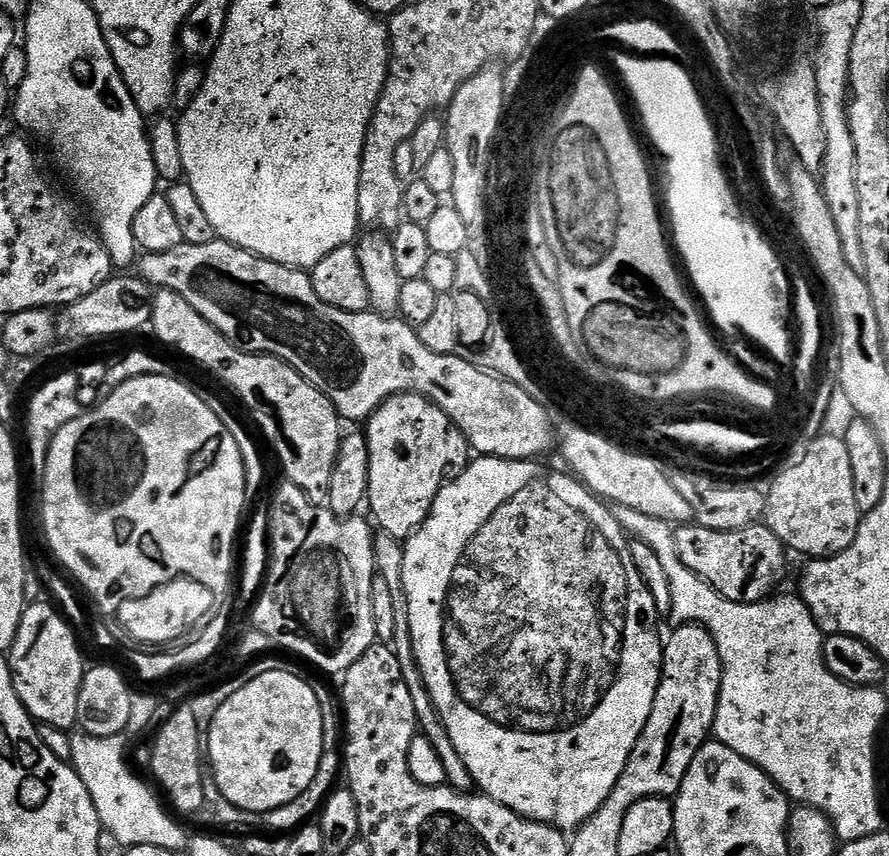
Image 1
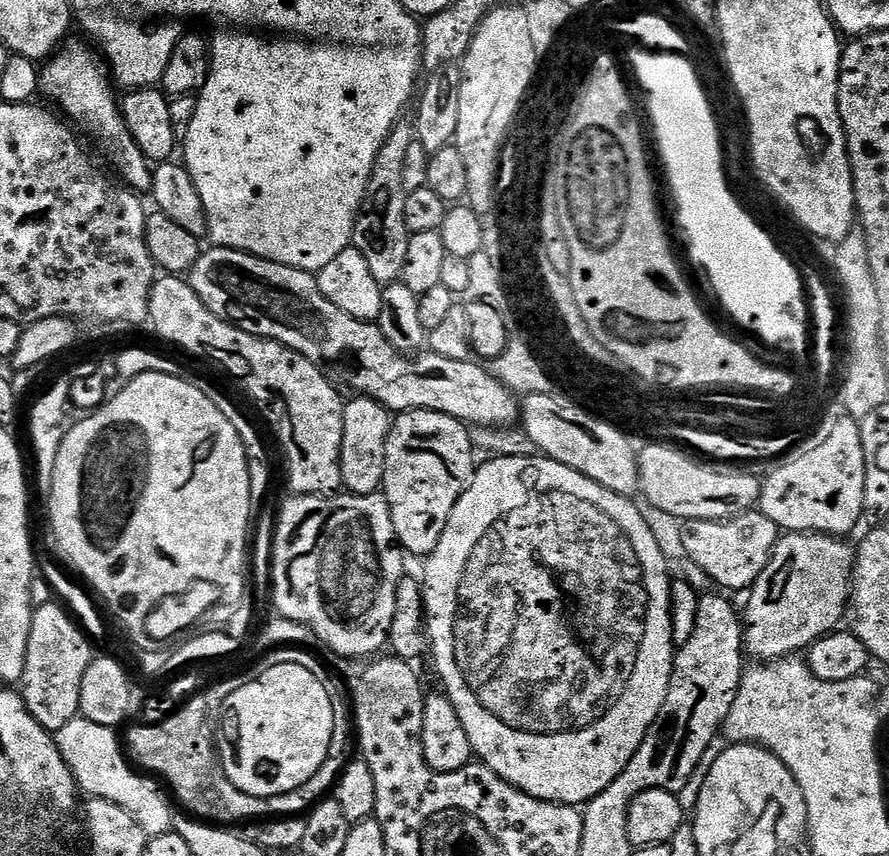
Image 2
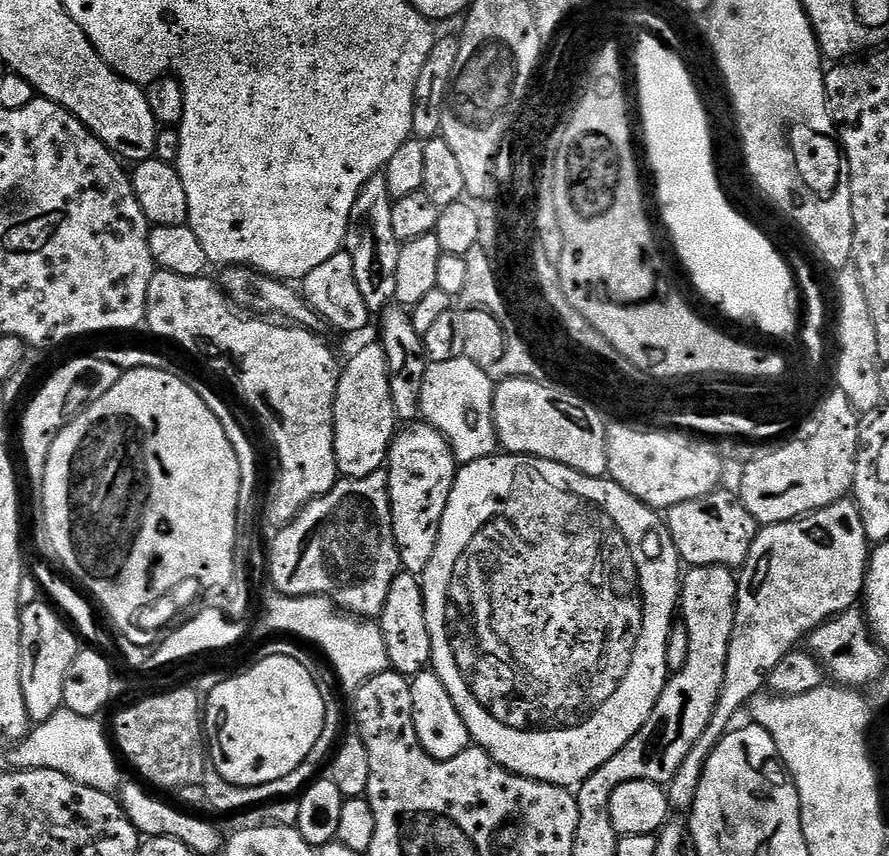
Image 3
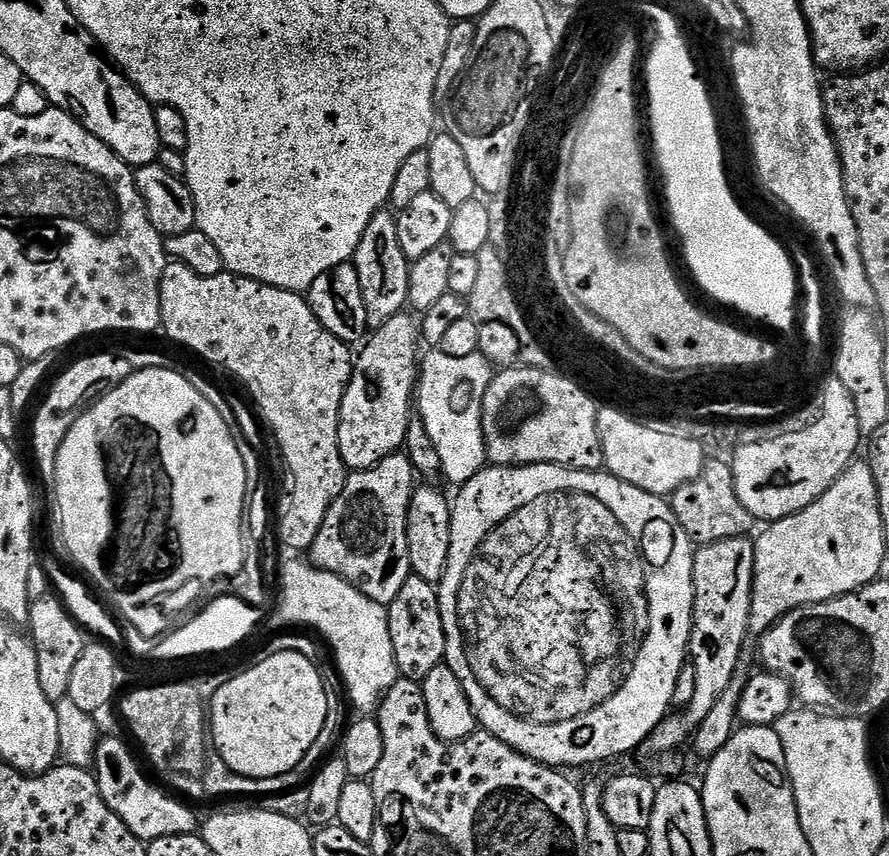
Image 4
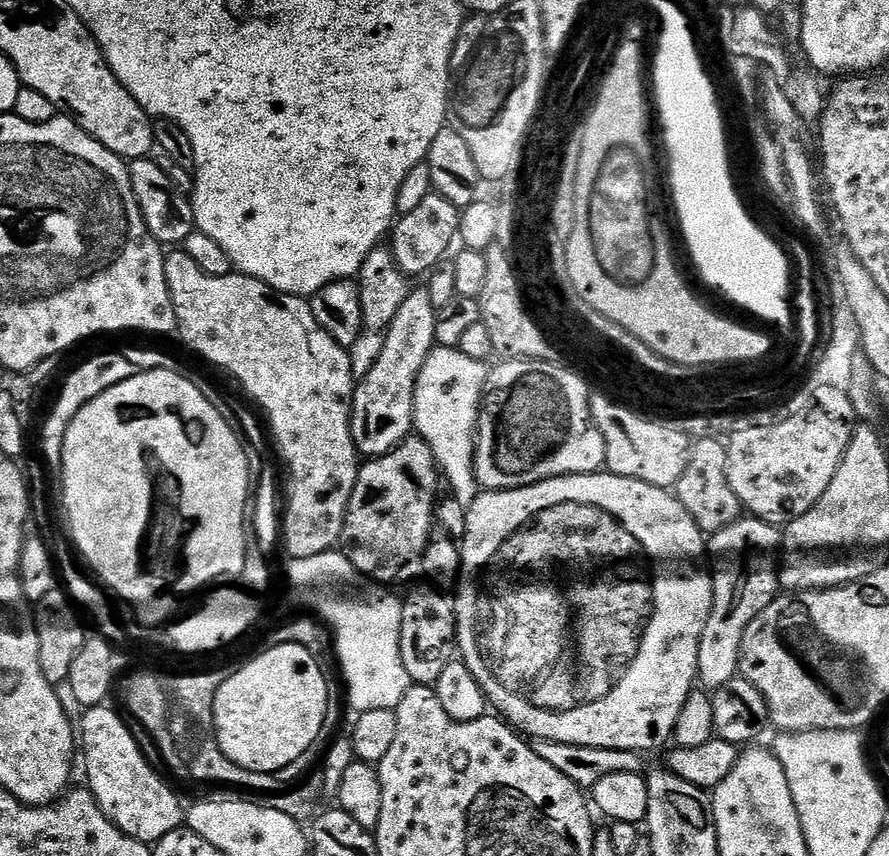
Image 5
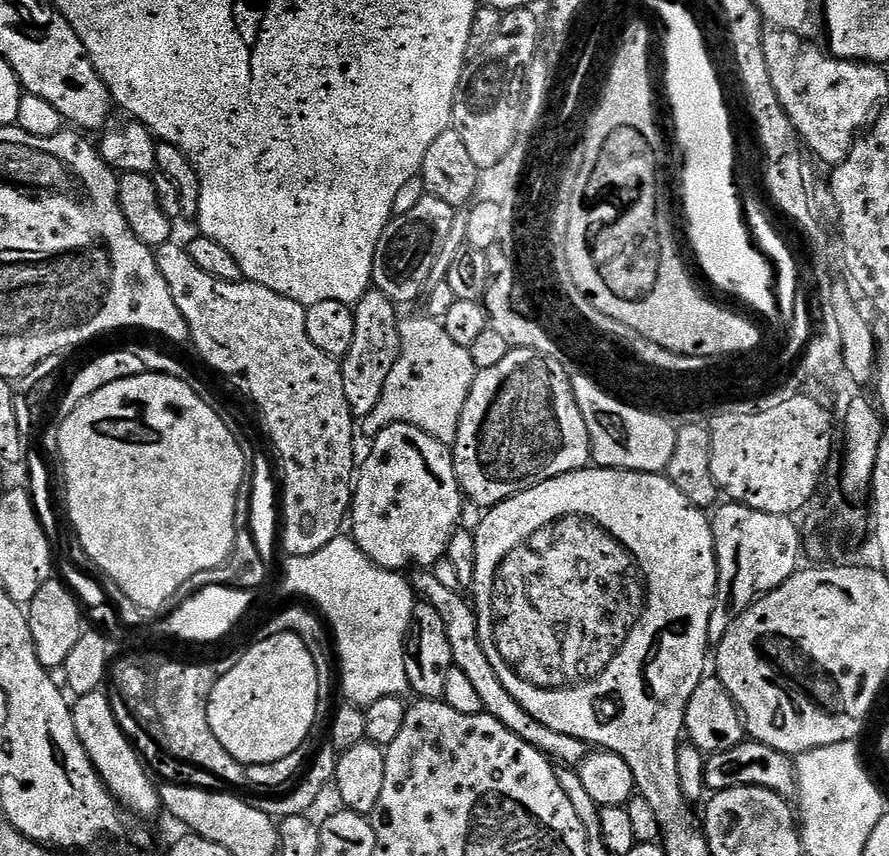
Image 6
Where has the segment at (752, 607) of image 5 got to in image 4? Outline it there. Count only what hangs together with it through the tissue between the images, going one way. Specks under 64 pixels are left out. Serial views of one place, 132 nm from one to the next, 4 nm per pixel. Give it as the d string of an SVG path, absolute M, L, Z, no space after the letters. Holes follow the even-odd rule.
M739 536L738 538L726 538L722 542L714 542L713 544L705 544L695 549L692 561L694 562L694 610L692 611L692 637L688 643L688 651L690 653L690 662L694 666L695 671L695 689L694 696L683 710L673 711L671 714L665 716L663 722L654 729L653 732L644 739L642 748L643 751L648 751L652 758L659 758L661 756L670 756L679 753L680 747L687 745L691 741L696 727L704 721L706 714L710 714L710 710L714 710L714 702L718 702L718 698L722 698L722 694L730 686L730 682L737 679L738 672L736 667L740 664L740 655L744 652L744 639L749 639L750 633L748 630L748 623L750 622L750 606L752 605L752 583L754 582L754 554L756 553L756 545L748 536Z

